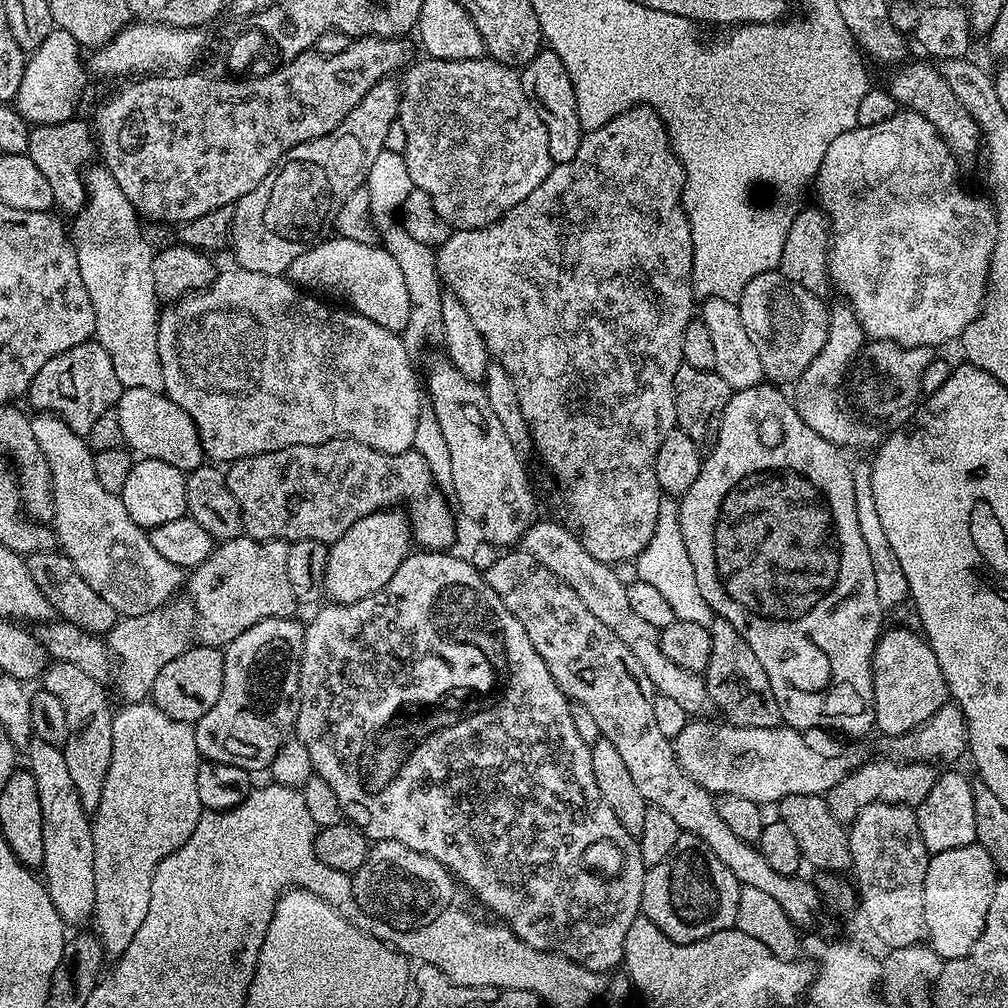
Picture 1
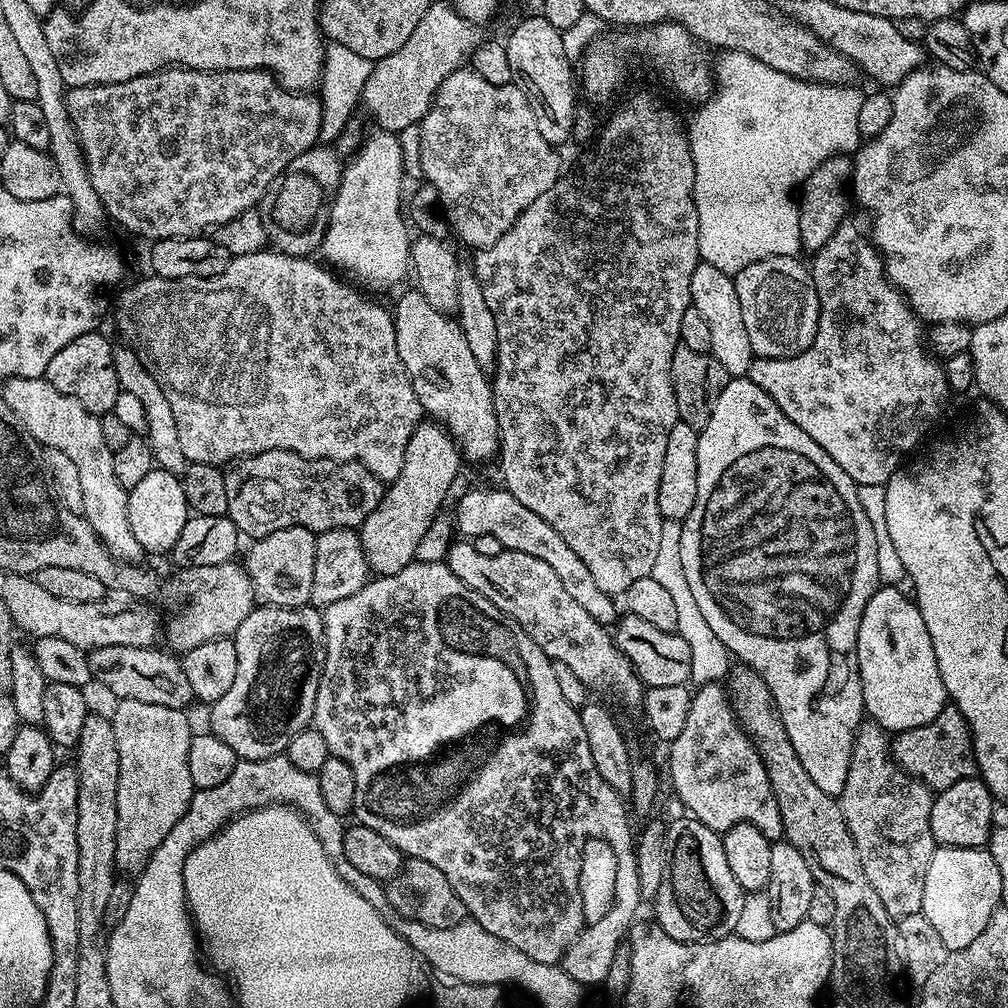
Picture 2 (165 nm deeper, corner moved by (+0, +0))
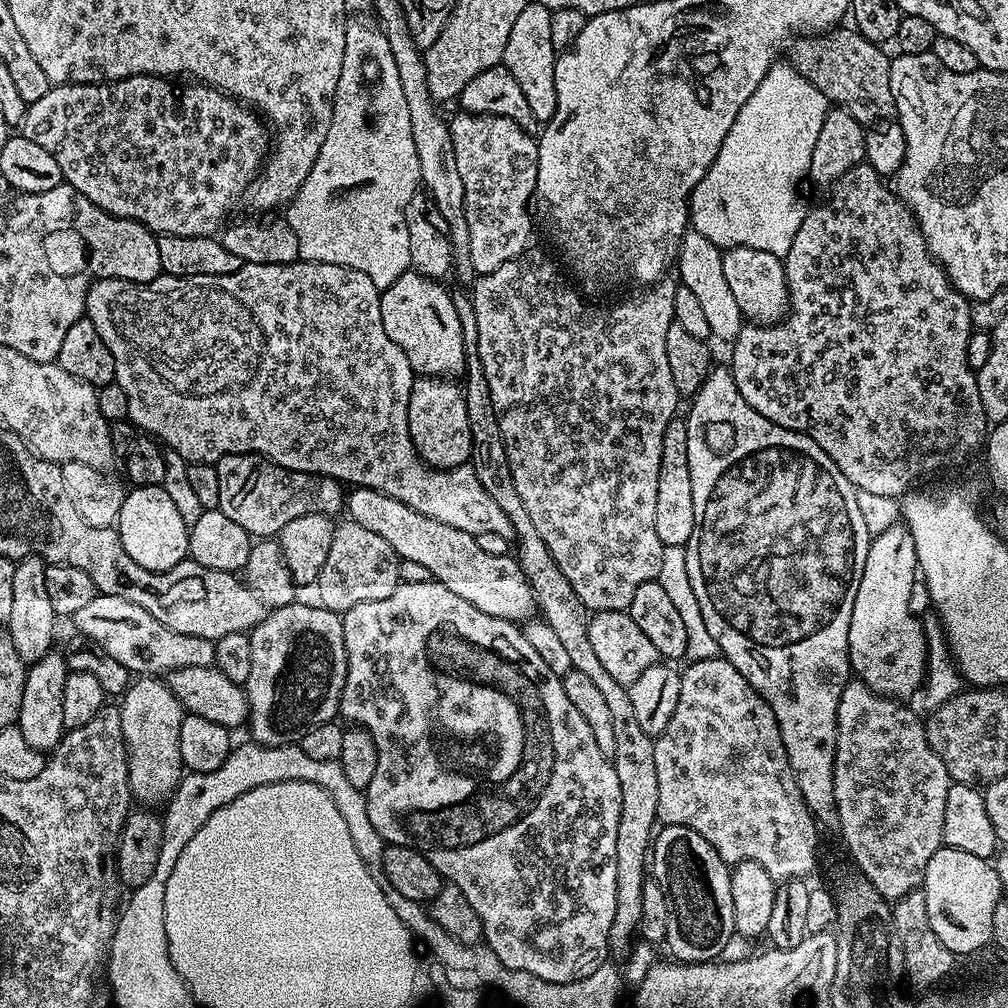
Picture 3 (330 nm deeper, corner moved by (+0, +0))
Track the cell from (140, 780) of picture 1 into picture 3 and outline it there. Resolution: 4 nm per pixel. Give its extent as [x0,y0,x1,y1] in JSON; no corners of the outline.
[119,676,185,806]

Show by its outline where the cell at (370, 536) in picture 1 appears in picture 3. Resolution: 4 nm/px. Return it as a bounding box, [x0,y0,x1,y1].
[408,378,471,468]

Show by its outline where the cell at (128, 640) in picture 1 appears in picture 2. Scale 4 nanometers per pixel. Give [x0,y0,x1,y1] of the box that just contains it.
[162,562,257,654]

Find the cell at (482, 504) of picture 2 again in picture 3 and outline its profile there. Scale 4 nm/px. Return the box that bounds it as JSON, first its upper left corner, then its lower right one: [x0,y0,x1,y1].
[84,259,513,541]

